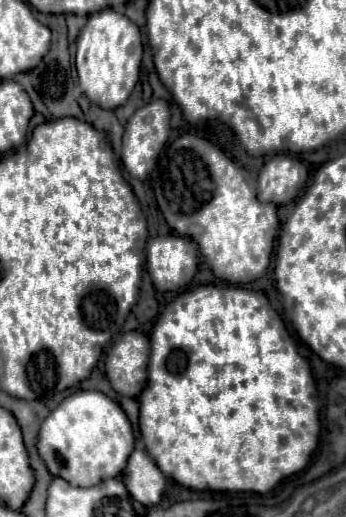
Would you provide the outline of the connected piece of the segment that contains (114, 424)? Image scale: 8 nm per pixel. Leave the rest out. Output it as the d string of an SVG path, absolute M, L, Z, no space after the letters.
M78 391L68 395L42 421L36 441L36 451L52 475L58 475L72 485L90 487L100 479L118 477L126 467L126 459L134 449L130 421L122 407L100 391Z

